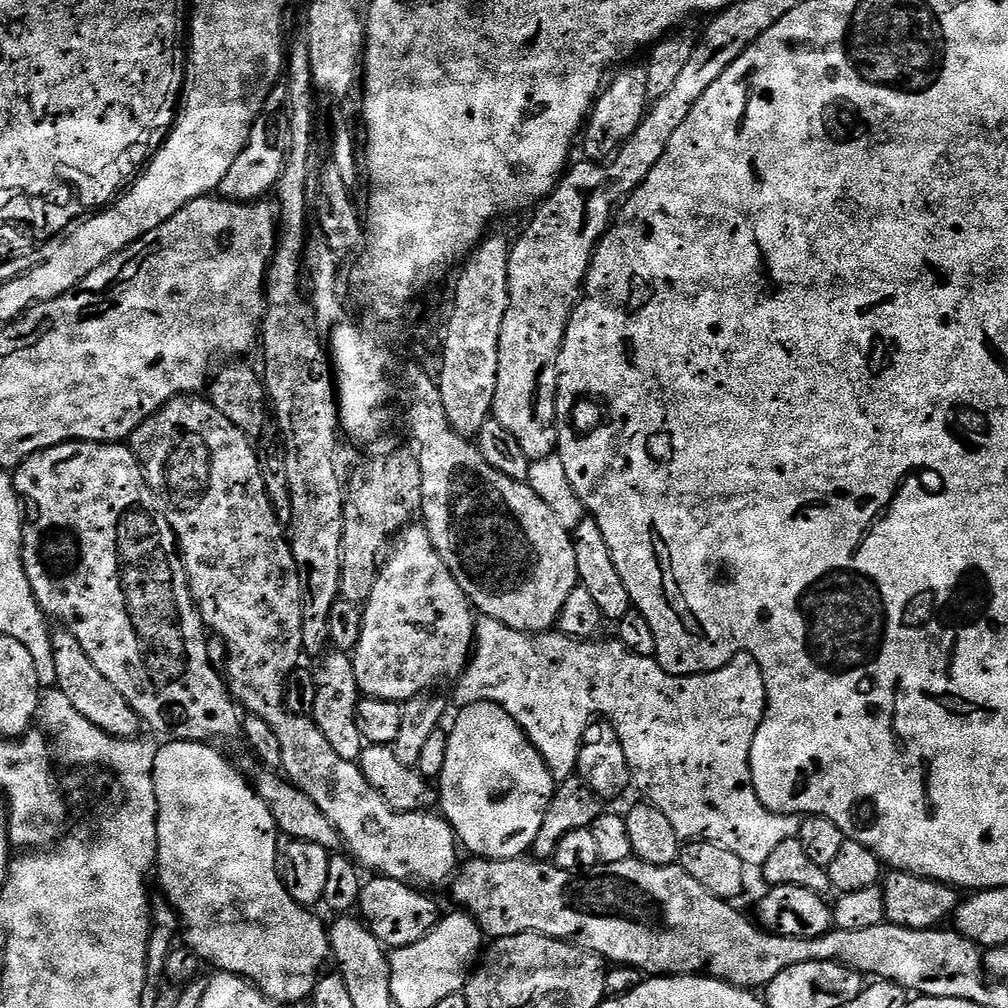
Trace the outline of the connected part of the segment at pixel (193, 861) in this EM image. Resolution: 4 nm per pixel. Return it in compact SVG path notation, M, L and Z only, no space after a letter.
M169 739L169 744L161 743L154 759L153 780L154 791L157 795L158 806L158 850L156 851L156 864L160 868L160 884L164 887L163 895L172 905L175 915L180 915L179 923L182 925L182 940L187 947L192 949L197 958L205 965L213 964L213 969L221 972L229 972L235 976L243 976L256 986L261 994L268 997L278 1006L284 1004L296 1004L299 1000L307 1001L312 991L316 989L316 981L322 975L323 966L330 960L328 947L328 928L318 917L315 911L301 906L290 898L282 879L281 869L278 867L278 844L276 848L276 836L278 829L272 816L272 812L266 806L266 802L256 792L255 787L219 752L219 747L208 742L198 740Z

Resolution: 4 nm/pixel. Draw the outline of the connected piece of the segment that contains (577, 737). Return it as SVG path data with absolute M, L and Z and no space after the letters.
M480 616L476 622L476 643L472 650L472 656L468 660L466 670L454 684L454 688L456 688L455 707L461 709L478 702L490 702L496 704L502 710L506 710L506 714L510 714L510 718L514 718L514 722L518 722L520 729L528 735L530 743L542 754L546 766L552 771L553 781L556 782L573 779L578 754L580 748L584 745L584 735L588 725L597 718L603 718L605 721L611 722L626 750L626 762L632 771L634 788L637 788L644 795L641 797L647 803L653 804L655 808L662 810L662 814L666 814L666 819L674 825L674 834L678 834L681 842L705 840L730 850L730 854L738 854L738 858L742 858L745 866L752 866L752 864L763 866L766 858L770 858L770 854L774 854L774 850L778 850L778 846L782 846L782 842L797 839L800 834L801 817L778 816L771 812L769 808L762 806L762 802L752 785L751 747L754 746L754 734L758 734L758 726L762 726L764 711L768 708L764 675L754 657L749 652L740 652L726 666L722 666L713 672L703 672L697 676L675 676L666 670L662 670L662 666L655 658L639 656L630 650L626 650L620 645L619 639L602 639L576 639L572 636L565 636L557 630L539 634L519 632L494 618Z

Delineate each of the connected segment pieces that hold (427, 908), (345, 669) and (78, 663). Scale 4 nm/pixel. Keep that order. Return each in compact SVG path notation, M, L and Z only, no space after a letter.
M376 874L371 878L373 880L363 881L358 912L385 949L395 950L410 946L421 940L436 925L436 904L428 897L431 895L427 891L389 876Z
M332 650L319 661L319 664L321 673L319 672L314 710L310 718L320 727L326 742L330 742L330 747L339 757L359 761L366 745L356 721L356 711L360 705L362 693L354 678L351 655L347 652Z
M59 626L53 627L51 633L50 650L54 650L55 687L66 694L68 701L79 714L98 726L100 730L104 730L106 734L113 735L116 739L139 737L142 732L140 715L128 705L126 698L122 698L122 694L118 694L118 686L114 686L114 682L109 682L98 671L98 666L90 662L90 654L82 650L78 638L74 638L70 630Z

